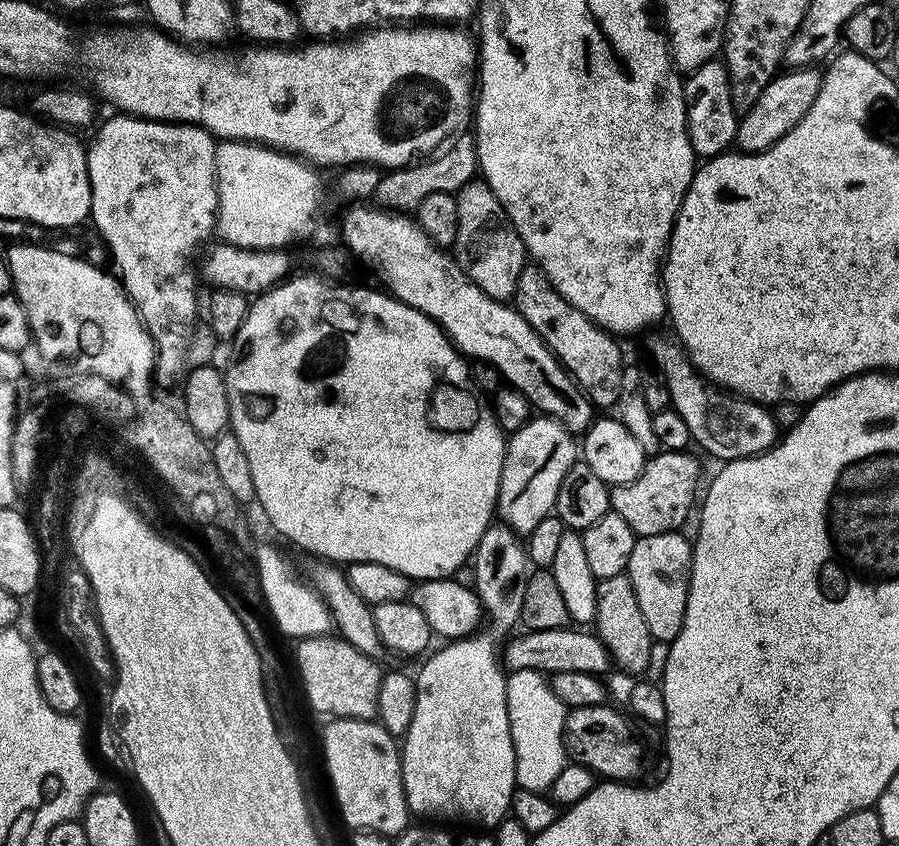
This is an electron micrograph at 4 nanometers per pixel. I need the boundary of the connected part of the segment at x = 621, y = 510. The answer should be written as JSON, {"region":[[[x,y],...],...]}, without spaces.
{"region":[[[688,450],[657,451],[645,459],[642,474],[638,474],[632,482],[611,485],[611,511],[616,512],[618,518],[623,518],[638,538],[684,528],[684,519],[692,508],[692,483],[700,476],[700,464],[690,453]]]}

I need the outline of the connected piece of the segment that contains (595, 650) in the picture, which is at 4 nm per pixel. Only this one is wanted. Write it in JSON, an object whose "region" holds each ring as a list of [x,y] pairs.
{"region":[[[573,627],[555,628],[554,630],[542,630],[523,633],[510,641],[500,654],[503,667],[511,673],[518,670],[534,669],[546,674],[553,674],[560,671],[582,671],[582,673],[594,674],[597,676],[609,668],[611,669],[611,656],[606,650],[604,643],[599,636],[591,631]]]}

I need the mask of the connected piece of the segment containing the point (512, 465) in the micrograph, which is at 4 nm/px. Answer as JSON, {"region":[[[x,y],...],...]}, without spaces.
{"region":[[[543,414],[529,419],[521,428],[507,437],[504,450],[504,465],[500,475],[500,489],[496,499],[496,512],[503,527],[517,534],[534,530],[542,518],[553,515],[558,486],[570,470],[578,463],[578,444],[573,433],[558,420]]]}

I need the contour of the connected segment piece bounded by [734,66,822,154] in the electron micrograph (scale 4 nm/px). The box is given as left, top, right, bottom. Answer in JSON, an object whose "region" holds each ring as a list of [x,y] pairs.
{"region":[[[816,66],[781,71],[766,86],[766,90],[758,94],[758,102],[754,102],[754,106],[737,119],[735,147],[744,154],[773,148],[791,128],[806,118],[806,110],[810,110],[810,106],[814,106],[814,98],[818,98],[821,79],[821,69]]]}

